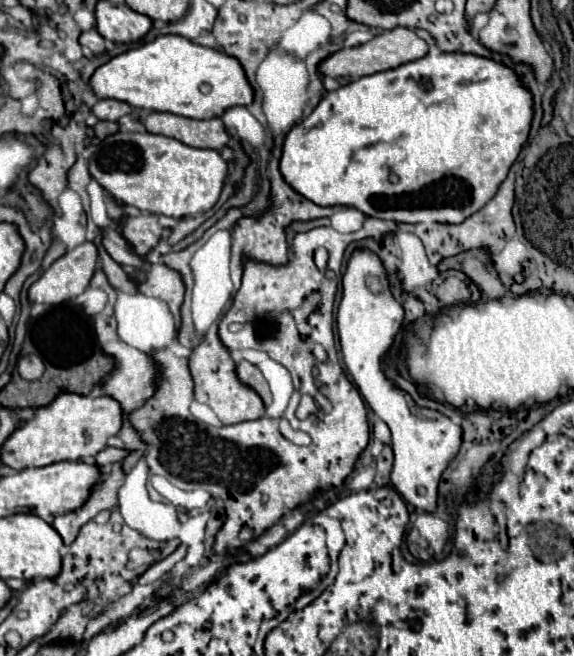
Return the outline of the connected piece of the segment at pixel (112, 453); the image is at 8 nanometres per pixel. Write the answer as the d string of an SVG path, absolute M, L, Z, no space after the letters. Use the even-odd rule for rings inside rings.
M104 448L102 452L98 452L94 458L86 460L86 462L88 462L88 464L94 462L94 464L102 470L102 474L108 476L116 464L120 466L120 460L122 460L124 456L126 456L126 452L120 450L120 448Z

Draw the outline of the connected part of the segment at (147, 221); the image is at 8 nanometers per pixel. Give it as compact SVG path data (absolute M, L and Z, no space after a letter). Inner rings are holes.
M140 214L140 216L126 216L120 222L120 232L132 246L132 250L140 256L148 254L162 236L162 226L158 224L158 216L154 214ZM152 226L152 230L150 230Z

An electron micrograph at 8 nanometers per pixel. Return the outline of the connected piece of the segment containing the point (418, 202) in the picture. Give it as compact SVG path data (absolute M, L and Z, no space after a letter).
M430 48L430 52L420 60L402 64L392 70L376 72L372 76L362 76L356 82L340 86L336 92L324 94L324 98L318 102L312 114L306 116L302 122L298 122L286 134L284 146L282 146L282 158L280 158L280 174L292 190L296 190L306 200L318 206L352 206L364 212L366 216L394 220L394 222L416 224L416 222L436 220L436 222L458 224L466 220L470 214L478 212L496 194L500 182L506 178L510 166L520 154L522 144L528 138L530 122L532 122L532 94L520 86L518 76L510 68L494 60L478 58L472 54L446 54L436 48Z

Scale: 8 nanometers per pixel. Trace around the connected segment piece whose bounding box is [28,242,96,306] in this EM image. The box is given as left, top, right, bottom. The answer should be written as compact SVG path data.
M84 242L60 256L28 290L30 304L62 304L80 296L94 274L96 246Z

